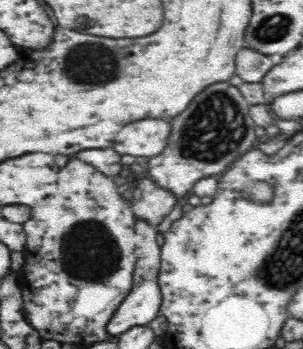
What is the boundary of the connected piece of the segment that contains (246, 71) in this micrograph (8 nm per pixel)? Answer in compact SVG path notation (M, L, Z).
M247 45L236 55L236 74L245 83L260 83L273 65L269 55Z

